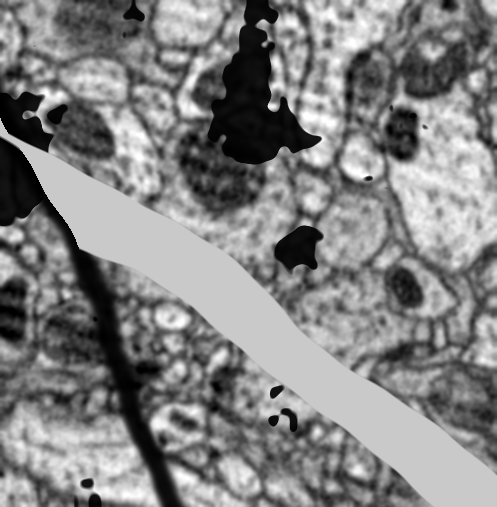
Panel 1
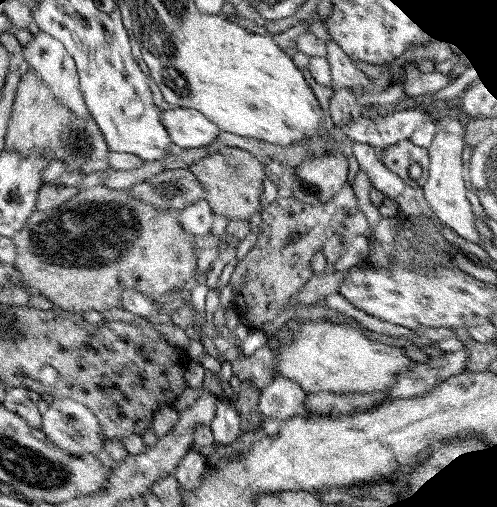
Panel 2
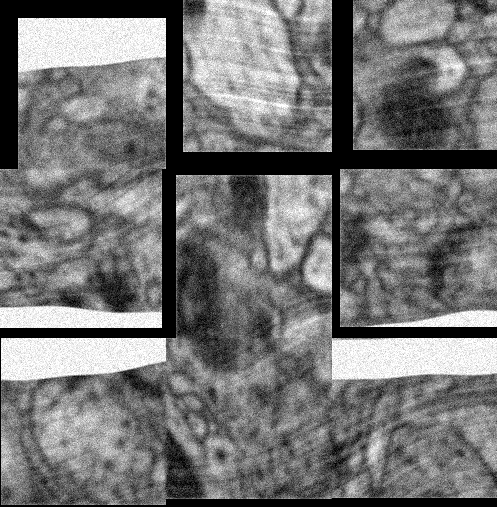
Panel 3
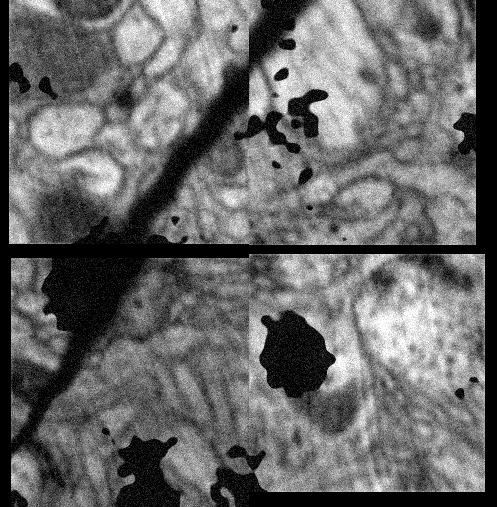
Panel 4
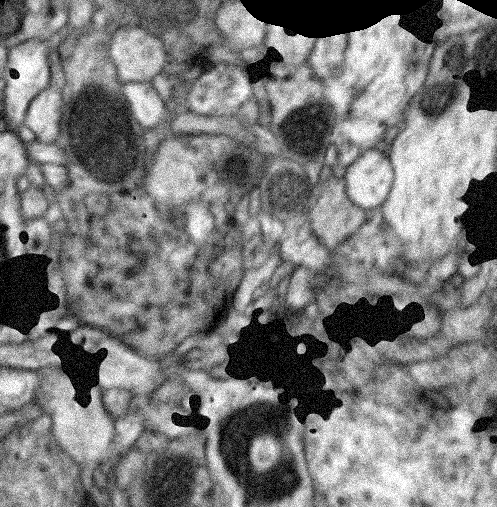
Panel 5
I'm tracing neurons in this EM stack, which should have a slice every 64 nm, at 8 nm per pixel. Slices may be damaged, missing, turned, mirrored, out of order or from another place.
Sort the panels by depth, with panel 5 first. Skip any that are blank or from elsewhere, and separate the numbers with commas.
5, 4, 3, 2, 1

